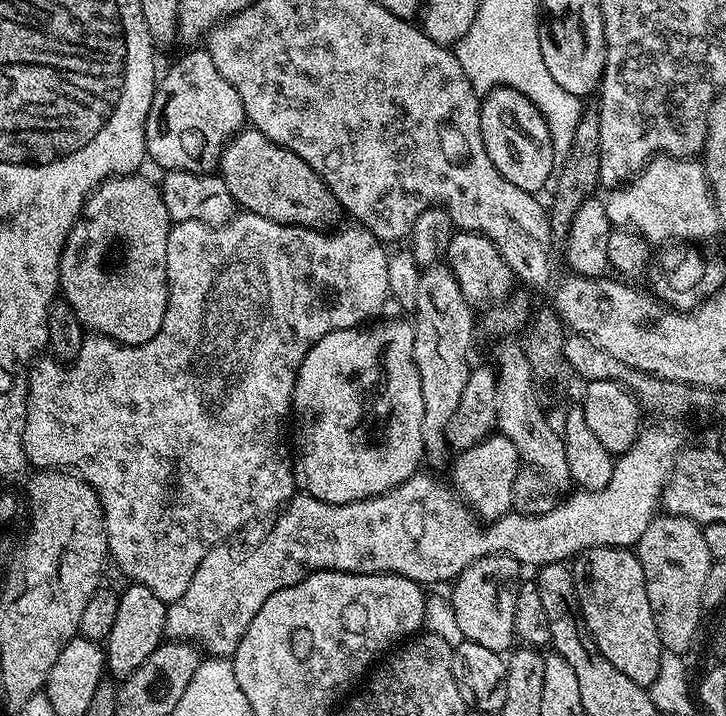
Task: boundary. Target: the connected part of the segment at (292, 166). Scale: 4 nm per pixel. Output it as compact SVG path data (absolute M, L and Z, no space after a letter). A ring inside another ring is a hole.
M251 126L237 132L229 140L223 154L220 155L218 175L224 179L230 194L243 211L253 212L262 218L270 218L279 224L297 224L303 228L323 229L328 226L324 224L330 223L335 218L336 212L338 213L334 194L324 184L323 178L314 170L310 170L310 166L306 166L306 162L302 162L298 154L273 144L270 138L266 138L266 134Z

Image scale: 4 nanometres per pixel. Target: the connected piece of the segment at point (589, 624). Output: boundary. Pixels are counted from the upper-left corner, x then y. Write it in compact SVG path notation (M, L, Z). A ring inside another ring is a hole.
M586 548L575 557L571 570L572 581L576 584L576 597L580 603L579 615L583 627L587 628L596 643L596 649L604 655L606 662L618 666L618 670L622 670L630 682L638 682L641 688L651 689L653 682L660 677L665 651L658 638L658 626L654 626L650 598L646 598L642 562L636 557L635 551L627 548Z

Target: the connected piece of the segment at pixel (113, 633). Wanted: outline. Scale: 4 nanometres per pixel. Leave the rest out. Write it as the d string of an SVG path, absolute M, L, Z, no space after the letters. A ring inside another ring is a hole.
M129 583L119 593L118 615L114 621L114 630L110 630L106 641L106 668L113 677L123 678L134 674L154 654L160 644L165 643L164 627L166 626L166 610L168 604L159 600L154 590L146 590L146 586Z

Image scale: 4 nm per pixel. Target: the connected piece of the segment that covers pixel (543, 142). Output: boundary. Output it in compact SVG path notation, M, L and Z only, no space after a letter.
M496 88L488 93L480 105L480 129L486 154L490 154L490 162L494 162L498 174L502 174L506 182L514 182L518 190L533 194L540 194L544 187L549 187L557 167L550 130L546 126L546 118L542 118L526 94L513 88Z

